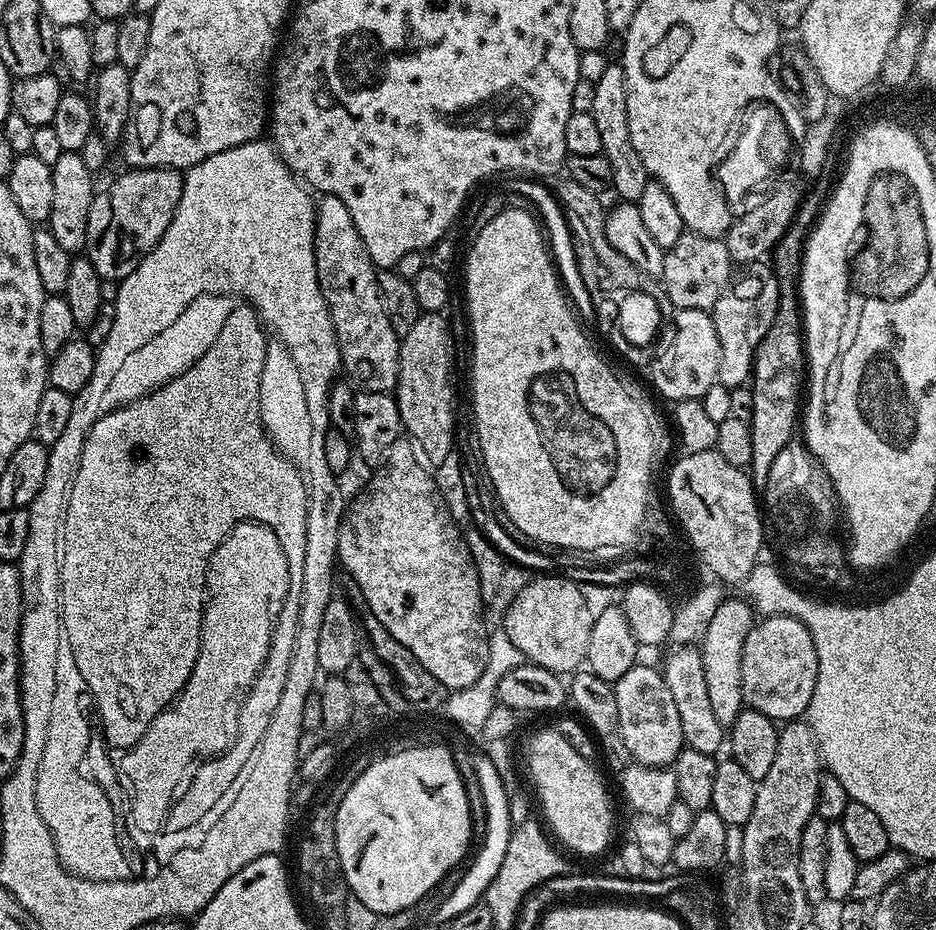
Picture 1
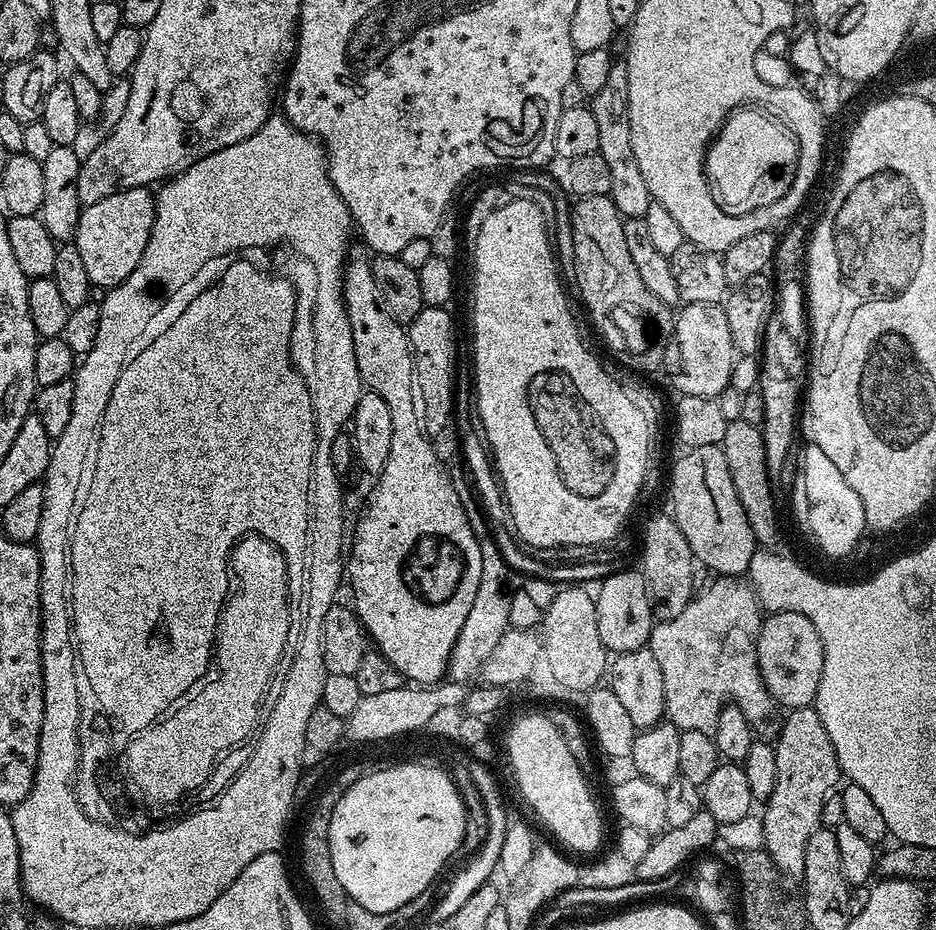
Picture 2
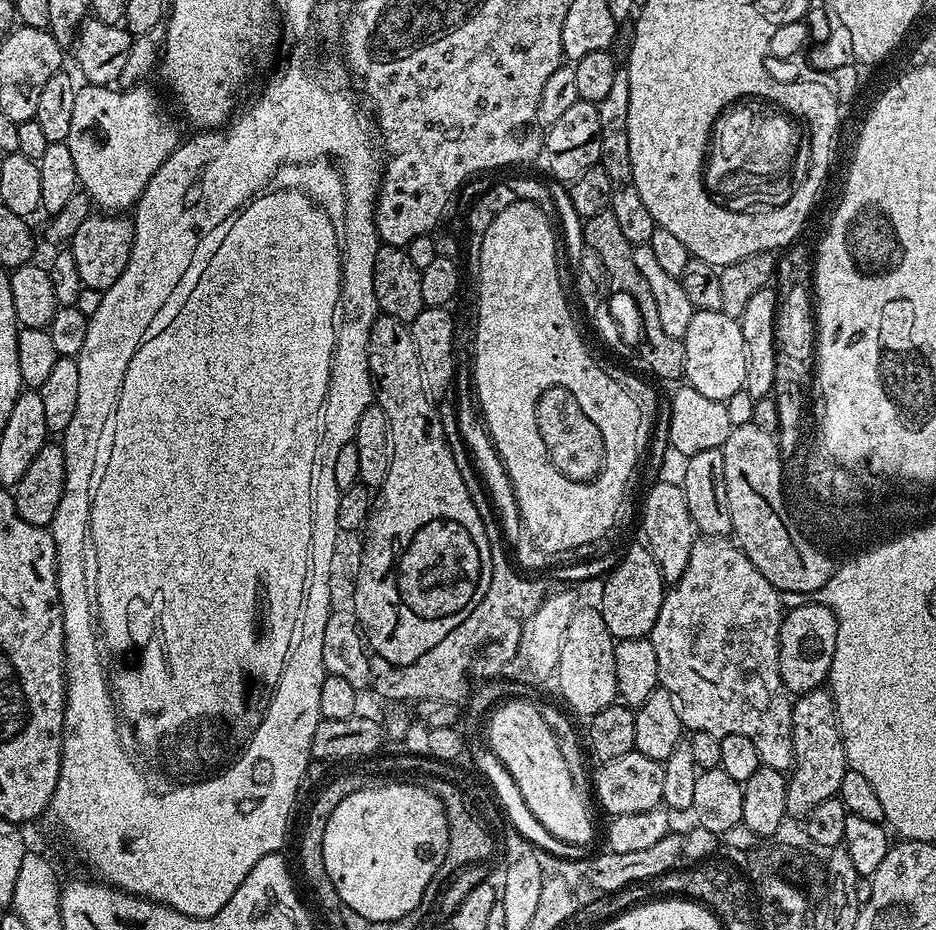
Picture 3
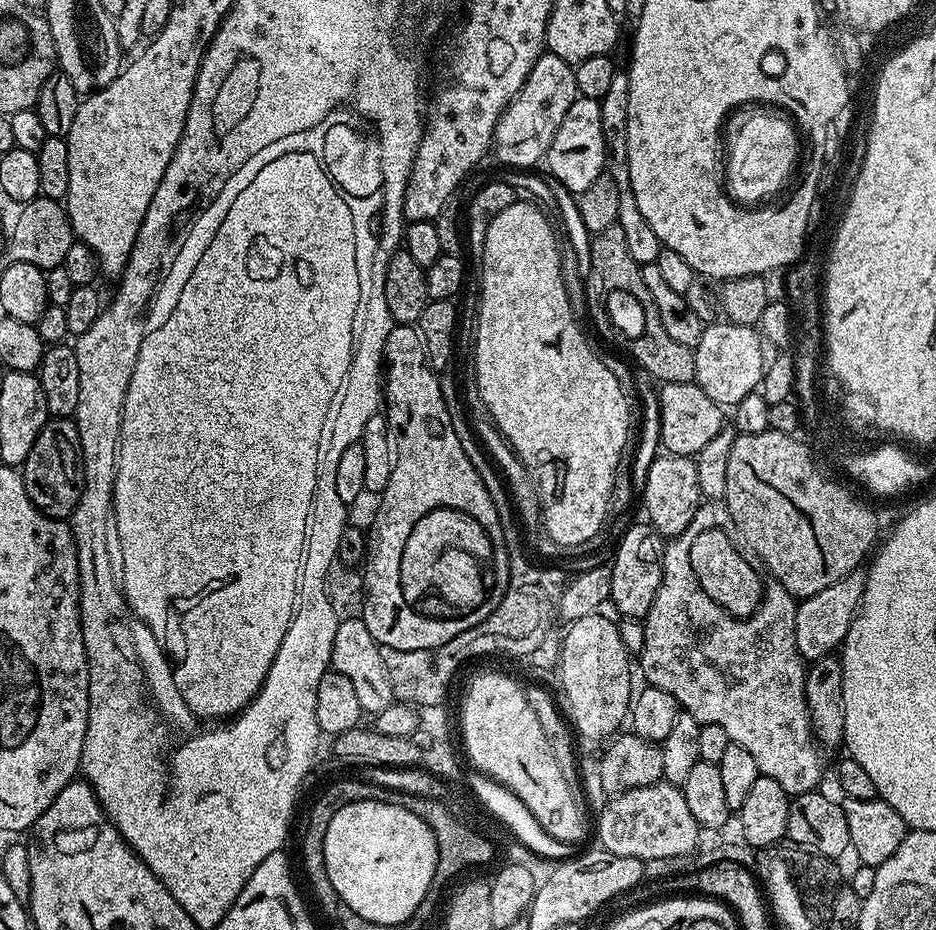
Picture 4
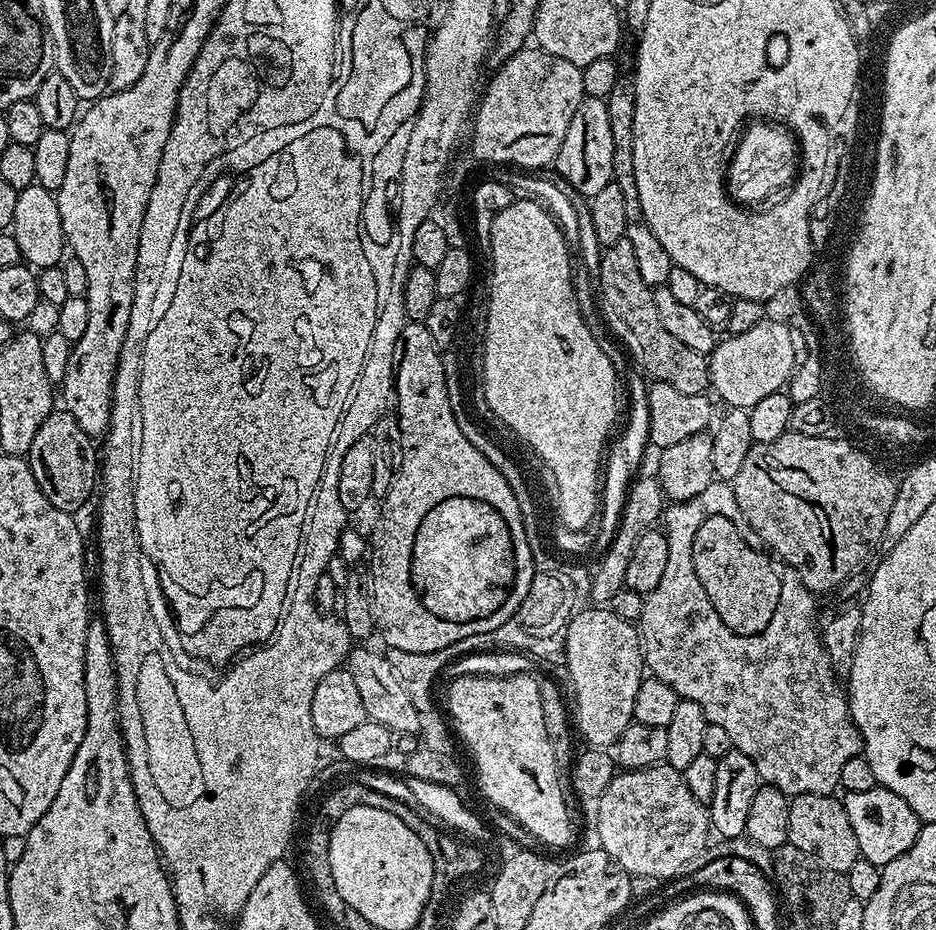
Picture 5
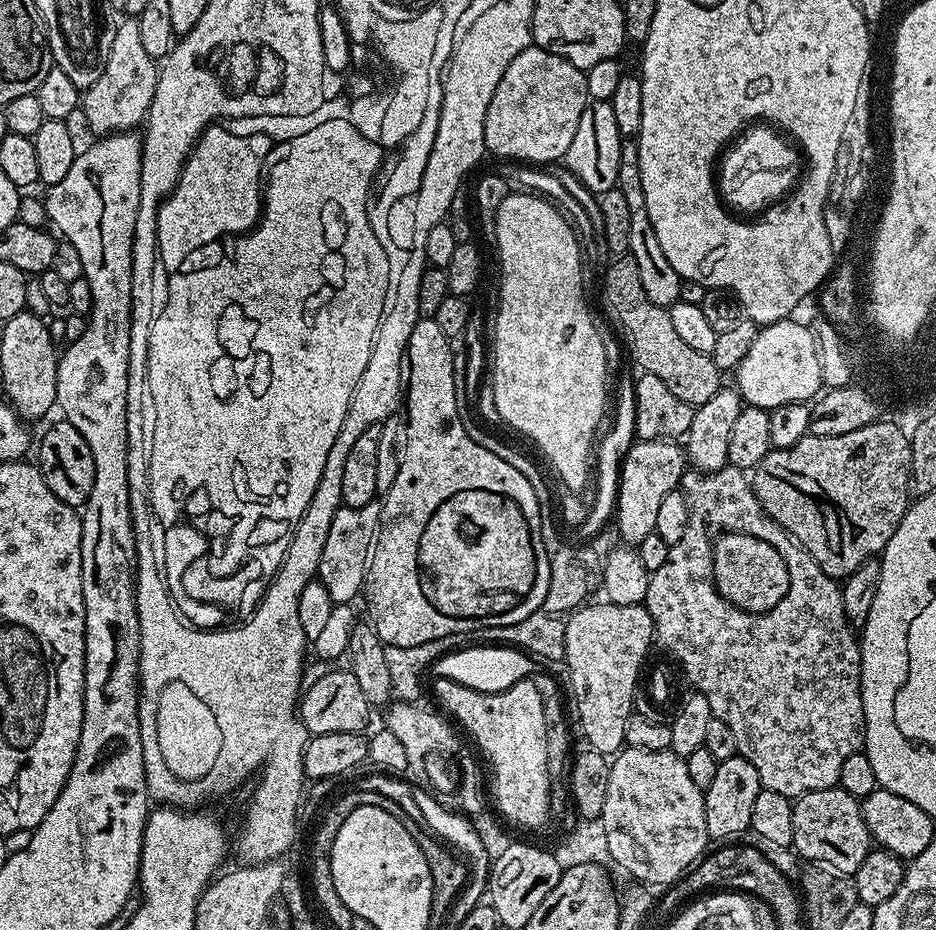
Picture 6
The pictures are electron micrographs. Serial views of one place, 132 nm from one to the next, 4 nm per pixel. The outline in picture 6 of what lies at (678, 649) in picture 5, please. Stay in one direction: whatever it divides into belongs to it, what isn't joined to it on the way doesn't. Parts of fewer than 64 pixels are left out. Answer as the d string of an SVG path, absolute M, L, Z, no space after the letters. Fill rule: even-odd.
M727 466L716 472L703 474L695 470L685 471L682 492L688 495L688 525L685 526L684 533L677 538L676 544L674 540L674 543L669 547L666 562L662 562L662 566L658 566L658 570L650 573L646 598L643 603L652 619L652 630L655 639L659 643L661 640L672 651L672 656L680 663L680 668L684 671L685 678L692 683L691 687L695 691L706 694L706 702L710 702L712 715L722 718L722 722L726 722L726 726L730 726L734 739L738 741L739 755L746 757L750 762L750 766L754 766L754 770L758 770L761 788L769 788L783 796L795 798L805 796L807 792L813 792L814 790L837 787L842 774L842 762L846 762L846 758L850 758L850 754L861 751L864 747L864 727L866 726L864 707L862 706L860 642L857 633L852 633L855 631L853 625L849 624L846 618L846 610L842 610L840 584L833 580L831 576L827 576L822 570L822 566L818 566L818 562L814 562L814 558L810 558L808 551L782 525L774 522L774 518L770 518L770 514L766 514L766 510L762 510L762 506L752 489L749 473L745 469ZM708 528L718 528L717 530L721 533L741 532L742 534L753 535L754 538L778 542L781 556L785 559L786 566L789 567L790 586L789 592L773 609L764 613L748 613L746 610L732 605L730 601L727 601L719 593L715 586L714 570L712 569L714 540L712 536L708 537Z

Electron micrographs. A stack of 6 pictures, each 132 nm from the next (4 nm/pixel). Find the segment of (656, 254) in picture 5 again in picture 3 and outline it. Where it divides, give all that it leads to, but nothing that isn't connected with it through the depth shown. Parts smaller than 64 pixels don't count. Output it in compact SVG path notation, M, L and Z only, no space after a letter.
M618 70L614 74L611 89L606 98L602 98L602 102L596 105L596 109L598 130L602 134L599 167L610 174L610 211L629 242L634 246L649 243L657 227L650 210L646 210L646 202L642 202L642 194L638 194L638 186L634 186L634 170L630 166L630 78L627 71Z

